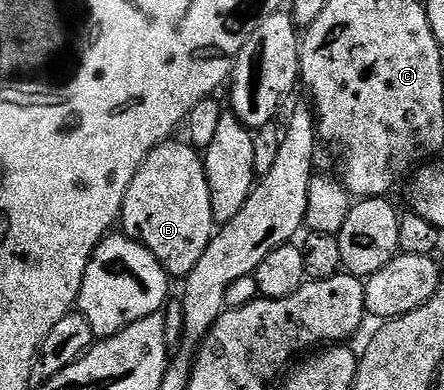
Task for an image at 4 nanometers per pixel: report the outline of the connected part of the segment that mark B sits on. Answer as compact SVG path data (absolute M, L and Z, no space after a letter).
M174 141L161 142L144 160L144 164L140 164L124 196L120 226L126 237L135 239L148 247L152 256L156 256L156 260L165 268L171 279L182 280L192 272L192 268L196 268L196 260L204 256L210 239L216 233L216 223L212 216L212 196L208 188L203 155L185 141L182 141L183 143Z

